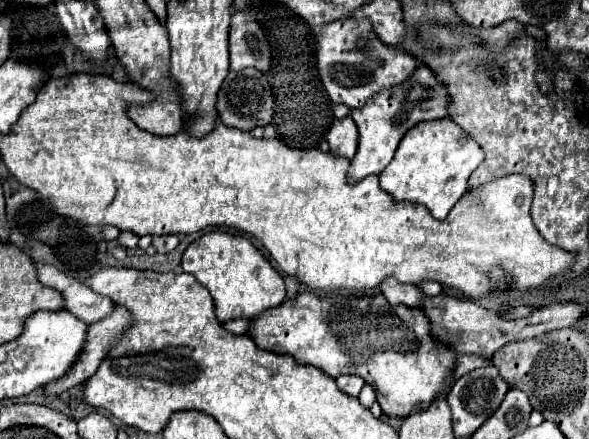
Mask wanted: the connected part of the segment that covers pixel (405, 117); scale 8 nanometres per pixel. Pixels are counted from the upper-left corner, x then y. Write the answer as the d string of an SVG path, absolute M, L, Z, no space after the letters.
M417 64L417 70L405 82L401 82L401 88L383 90L383 94L377 94L377 98L373 98L369 106L351 110L351 118L359 132L359 144L357 154L351 158L351 166L347 170L347 182L357 184L371 174L381 174L393 160L393 154L407 130L425 120L447 118L447 100L449 96L445 94L443 84L433 76L433 72L427 66Z

